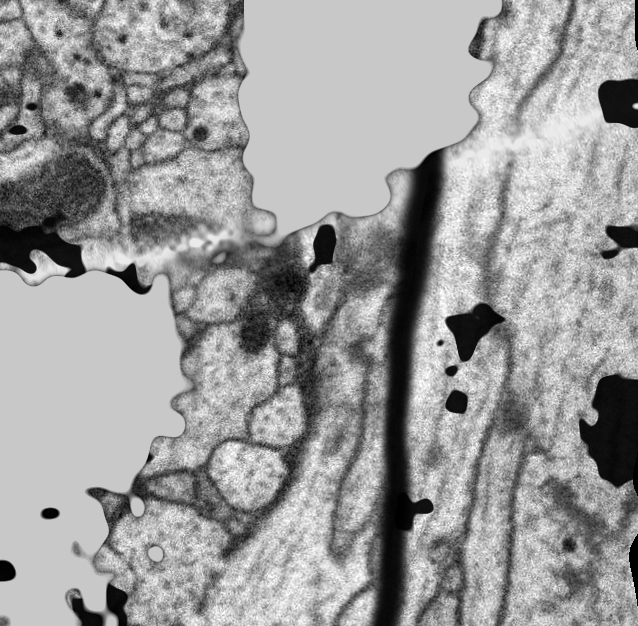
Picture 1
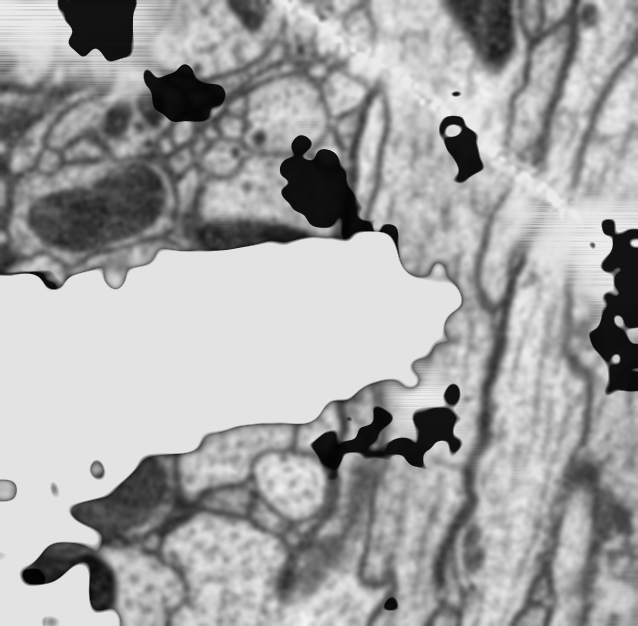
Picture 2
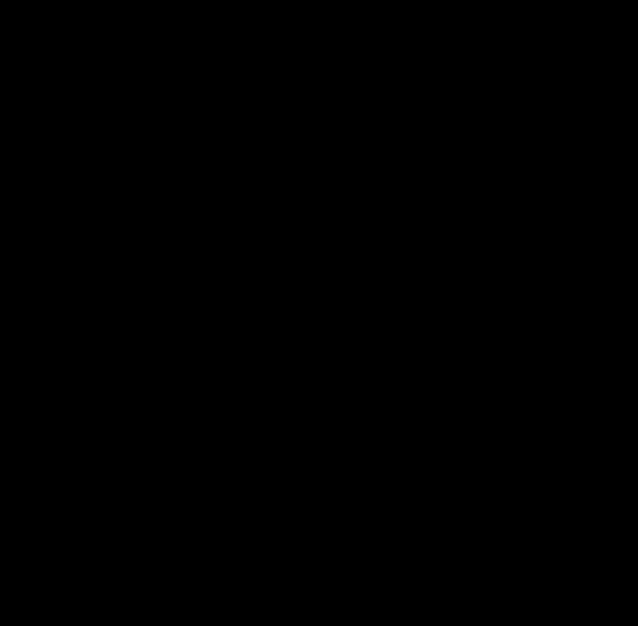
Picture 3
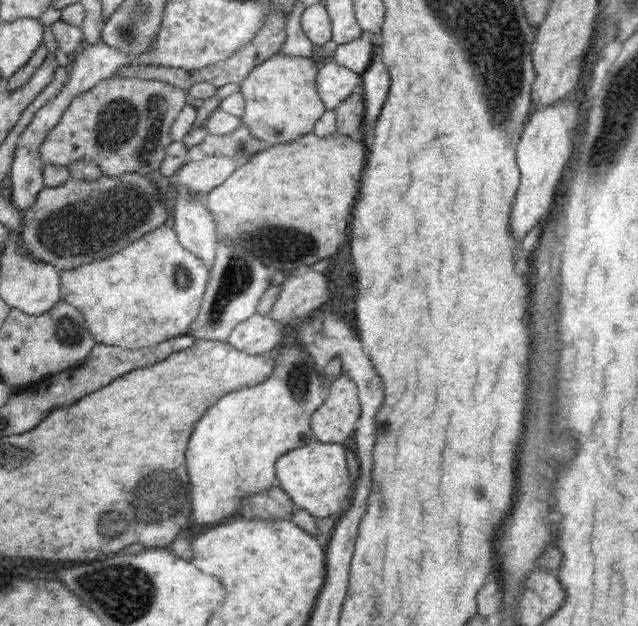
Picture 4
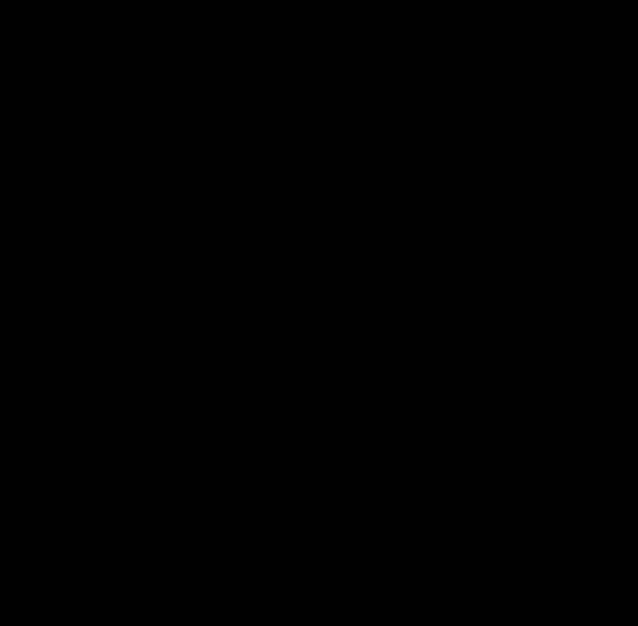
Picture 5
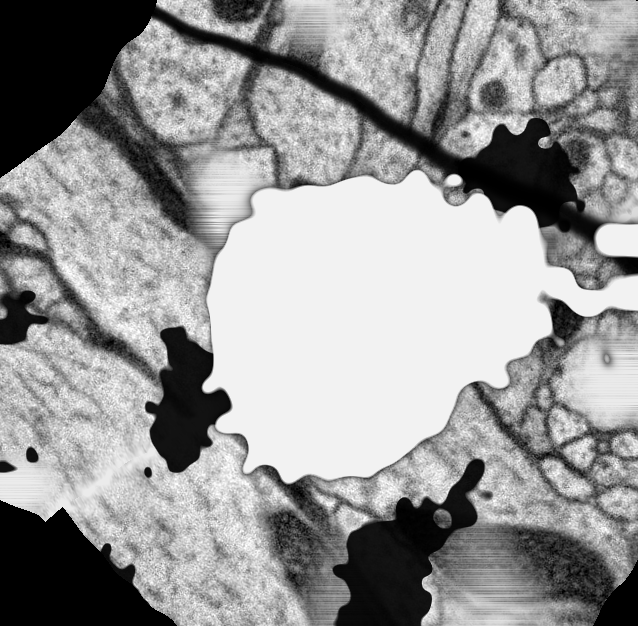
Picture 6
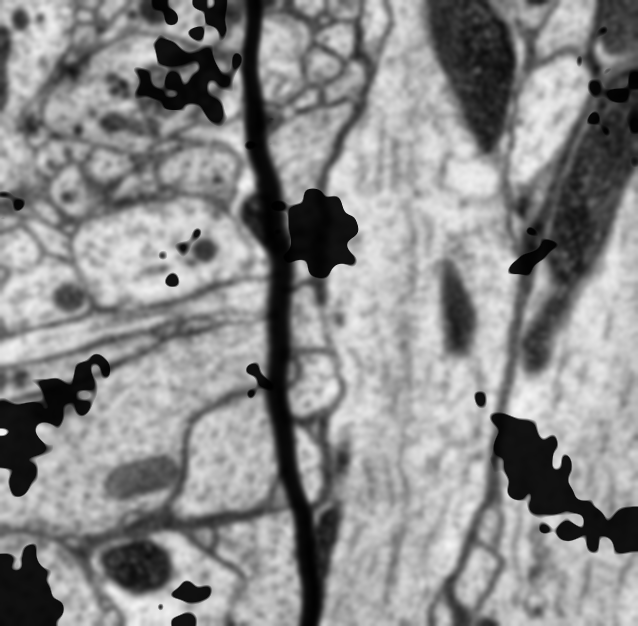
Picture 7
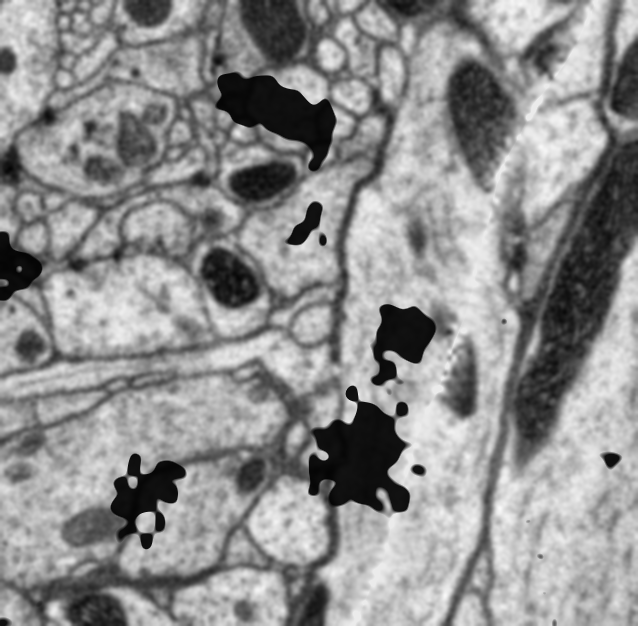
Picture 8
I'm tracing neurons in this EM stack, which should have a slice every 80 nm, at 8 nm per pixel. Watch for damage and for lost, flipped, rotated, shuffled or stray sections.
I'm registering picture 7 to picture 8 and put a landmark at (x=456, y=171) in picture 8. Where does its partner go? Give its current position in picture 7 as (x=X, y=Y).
(x=445, y=106)

